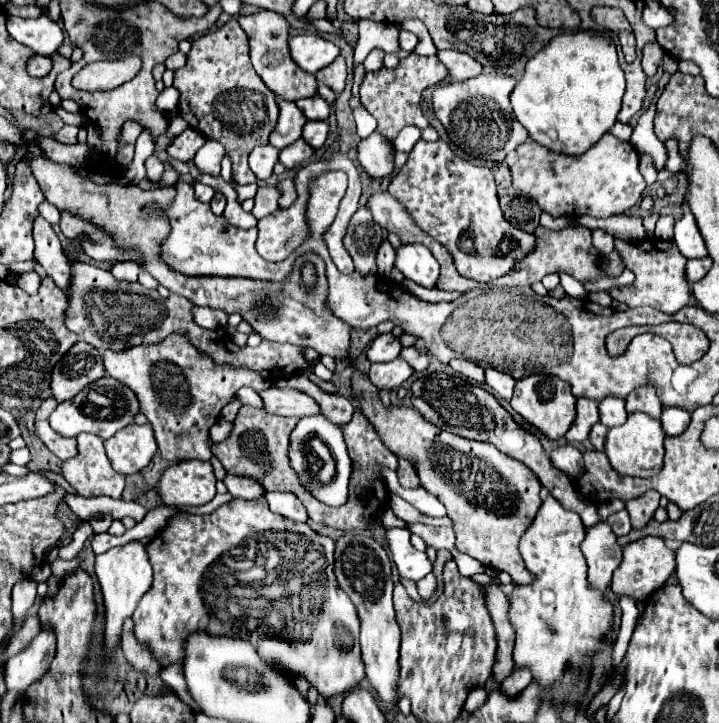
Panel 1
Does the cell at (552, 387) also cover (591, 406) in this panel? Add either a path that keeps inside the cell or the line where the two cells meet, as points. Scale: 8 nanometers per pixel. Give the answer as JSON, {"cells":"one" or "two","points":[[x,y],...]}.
{"cells":"two","points":[[565,437],[566,433],[568,432],[568,429],[570,429],[572,423],[574,422],[574,419],[576,418],[575,404],[577,403],[577,398]]}

